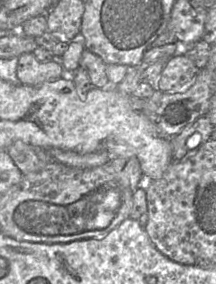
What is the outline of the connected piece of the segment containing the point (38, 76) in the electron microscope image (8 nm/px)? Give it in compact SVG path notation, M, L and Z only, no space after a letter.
M24 53L19 57L17 76L23 85L38 86L59 78L69 78L58 58L56 61L42 63L33 53Z

